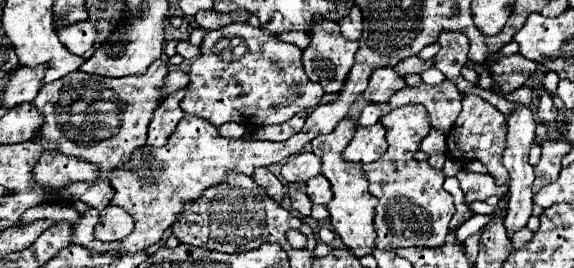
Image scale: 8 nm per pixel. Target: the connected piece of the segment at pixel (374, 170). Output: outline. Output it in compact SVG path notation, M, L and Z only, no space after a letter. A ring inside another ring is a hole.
M398 107L380 119L386 129L388 151L382 159L364 167L366 179L370 183L370 193L378 199L374 229L378 233L378 249L396 249L396 247L438 247L444 243L448 233L448 223L454 209L452 195L442 187L446 175L428 165L428 161L416 161L414 153L420 149L422 139L430 131L430 119L422 107Z

